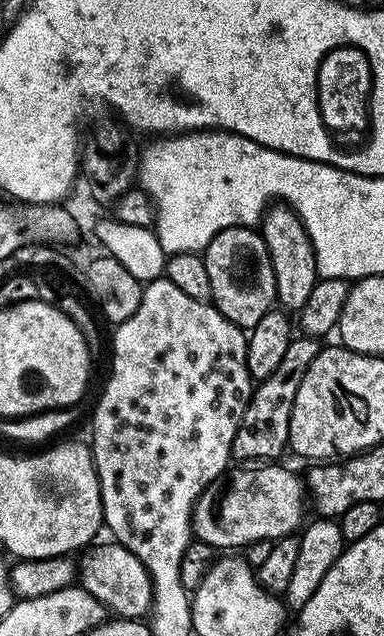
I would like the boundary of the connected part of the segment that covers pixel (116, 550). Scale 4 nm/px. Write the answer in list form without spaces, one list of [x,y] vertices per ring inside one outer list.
[[[97,543],[83,553],[84,557],[79,557],[79,587],[94,594],[94,598],[98,598],[98,602],[113,617],[125,620],[147,617],[152,606],[152,579],[146,566],[142,566],[142,562],[138,562],[138,558],[134,558],[134,554],[130,554],[130,550],[126,550],[121,544],[107,543]]]

